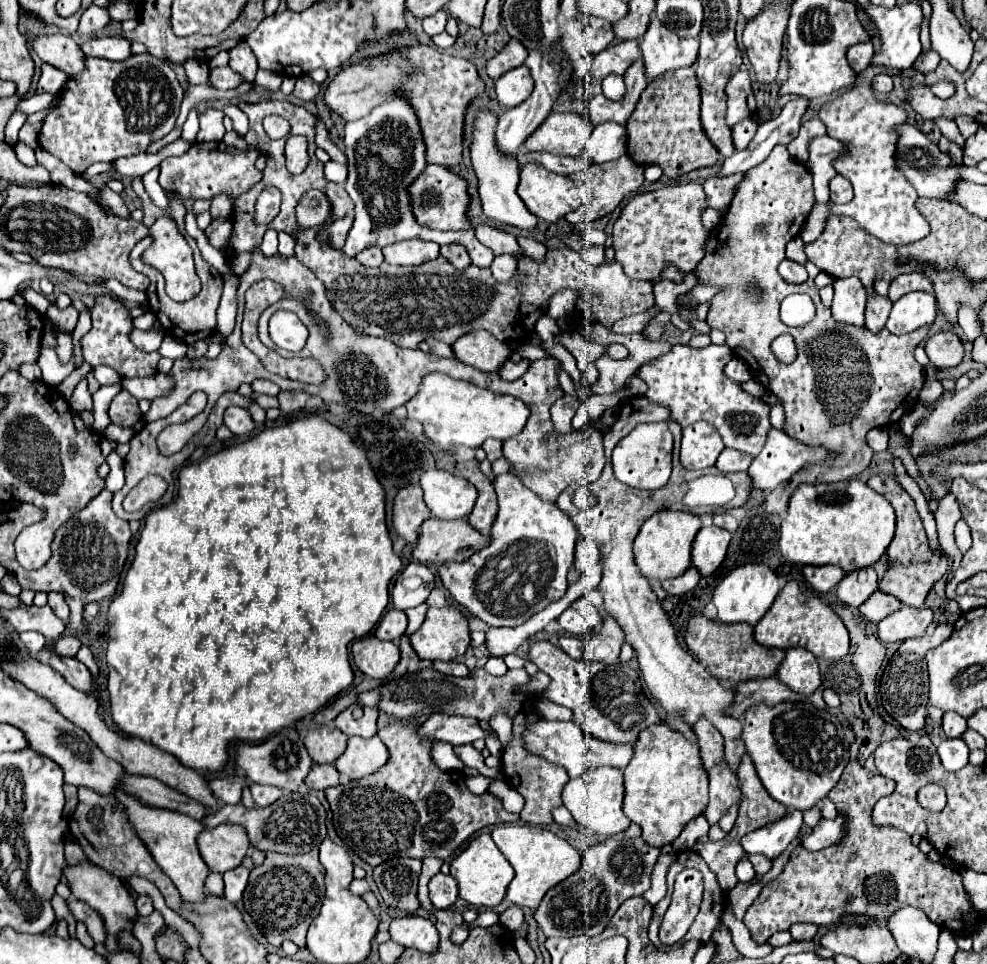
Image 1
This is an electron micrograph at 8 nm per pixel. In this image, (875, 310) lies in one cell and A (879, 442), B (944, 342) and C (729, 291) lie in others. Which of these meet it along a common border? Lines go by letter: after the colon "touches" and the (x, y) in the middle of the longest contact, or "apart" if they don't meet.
A: apart
B: apart
C: touches (872, 330)

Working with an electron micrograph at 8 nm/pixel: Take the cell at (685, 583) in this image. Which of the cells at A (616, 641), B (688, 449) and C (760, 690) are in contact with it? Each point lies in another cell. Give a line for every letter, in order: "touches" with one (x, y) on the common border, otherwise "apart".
A: apart
B: apart
C: apart

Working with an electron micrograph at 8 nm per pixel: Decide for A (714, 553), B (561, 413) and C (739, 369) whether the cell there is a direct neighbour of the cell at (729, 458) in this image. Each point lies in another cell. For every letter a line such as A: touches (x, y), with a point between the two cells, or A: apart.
A: apart
B: apart
C: apart

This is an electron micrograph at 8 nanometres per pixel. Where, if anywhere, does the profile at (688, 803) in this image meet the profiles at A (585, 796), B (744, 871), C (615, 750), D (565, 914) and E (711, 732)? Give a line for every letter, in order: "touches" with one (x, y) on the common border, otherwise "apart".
A: touches (623, 797)
B: apart
C: touches (630, 758)
D: touches (649, 843)
E: touches (700, 757)

